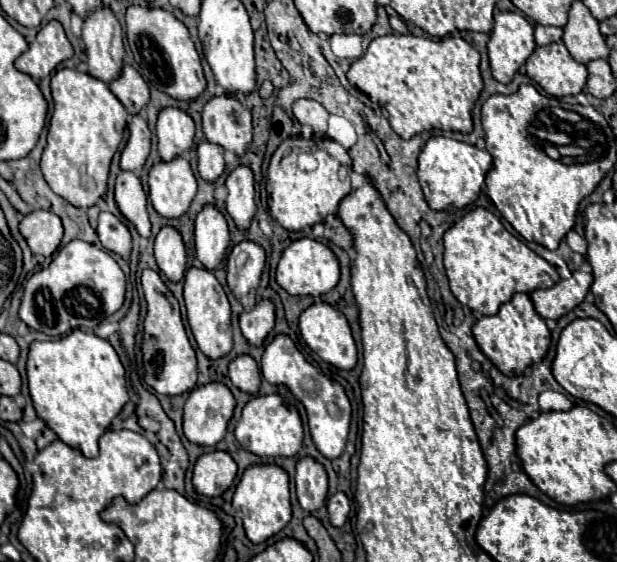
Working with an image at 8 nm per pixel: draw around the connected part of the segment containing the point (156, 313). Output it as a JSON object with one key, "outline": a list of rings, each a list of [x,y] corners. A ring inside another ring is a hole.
{"outline":[[[144,270],[140,276],[144,300],[148,306],[148,314],[144,318],[144,334],[140,340],[142,348],[142,366],[144,366],[144,382],[154,392],[164,396],[178,396],[190,392],[196,386],[196,352],[192,350],[182,318],[180,308],[170,300],[170,290],[154,270]]]}

